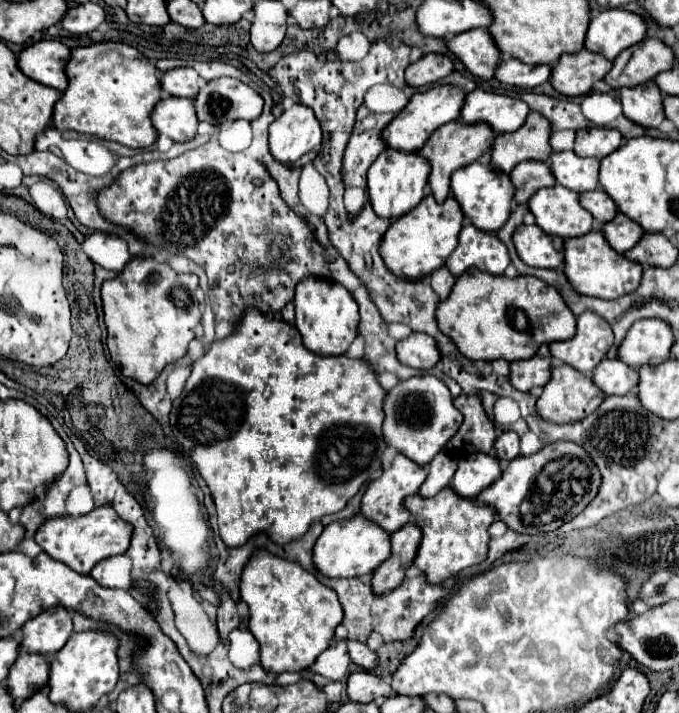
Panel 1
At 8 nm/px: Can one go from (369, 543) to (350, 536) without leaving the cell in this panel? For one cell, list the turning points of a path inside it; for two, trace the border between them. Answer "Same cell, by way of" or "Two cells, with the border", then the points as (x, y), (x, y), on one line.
Same cell, by way of (359, 543)

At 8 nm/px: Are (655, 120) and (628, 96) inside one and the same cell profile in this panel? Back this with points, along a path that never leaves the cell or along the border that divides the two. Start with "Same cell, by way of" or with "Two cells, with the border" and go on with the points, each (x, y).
Same cell, by way of (632, 110)

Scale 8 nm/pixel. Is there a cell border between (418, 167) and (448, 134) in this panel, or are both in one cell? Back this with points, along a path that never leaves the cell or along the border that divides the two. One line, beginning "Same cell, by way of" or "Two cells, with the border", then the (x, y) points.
Two cells, with the border (417, 152), (417, 155), (426, 159), (431, 166), (428, 183)

